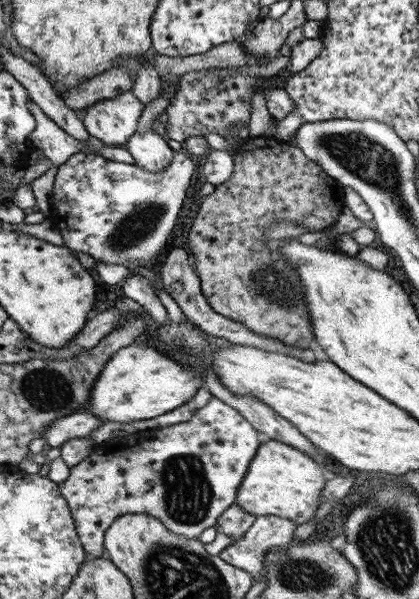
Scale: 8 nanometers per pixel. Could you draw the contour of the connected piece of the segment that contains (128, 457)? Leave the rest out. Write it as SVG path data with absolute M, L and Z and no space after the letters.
M210 395L208 402L189 421L152 429L152 433L136 438L132 448L130 438L118 436L96 444L88 456L69 467L68 477L57 487L73 518L77 538L90 558L105 557L103 535L115 518L124 514L154 517L168 532L184 540L198 540L200 533L214 526L220 514L234 504L238 486L262 440L262 435L238 409Z

